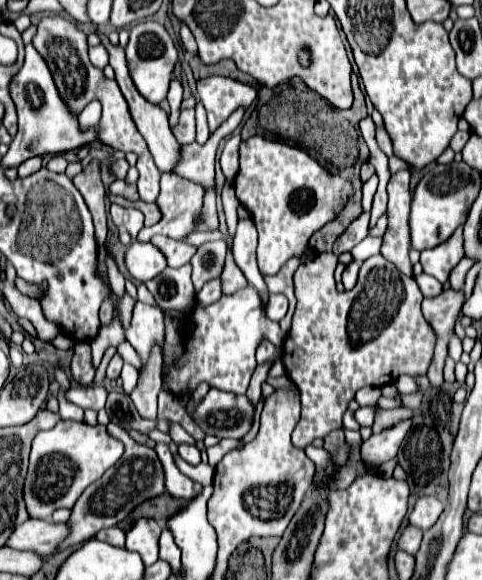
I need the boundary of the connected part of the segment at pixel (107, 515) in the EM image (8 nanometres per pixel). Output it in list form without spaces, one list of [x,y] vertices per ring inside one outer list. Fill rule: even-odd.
[[[111,421],[107,425],[107,431],[111,436],[123,442],[125,448],[123,456],[117,460],[115,466],[111,466],[111,468],[103,474],[101,480],[97,480],[95,484],[91,484],[91,486],[81,494],[81,498],[77,500],[77,504],[73,506],[73,514],[71,514],[71,518],[69,518],[71,536],[69,536],[69,540],[65,540],[65,544],[61,546],[61,550],[67,548],[67,546],[83,544],[83,542],[95,538],[95,534],[97,534],[99,530],[117,526],[117,524],[119,524],[121,520],[125,520],[139,504],[143,504],[145,500],[157,498],[157,496],[161,496],[161,494],[167,492],[167,488],[165,488],[165,470],[163,470],[163,466],[161,466],[161,462],[159,462],[159,458],[157,458],[157,452],[155,452],[153,448],[147,448],[147,446],[143,446],[143,444],[137,444],[127,430],[121,428],[121,426],[117,426],[117,424],[113,424]]]

